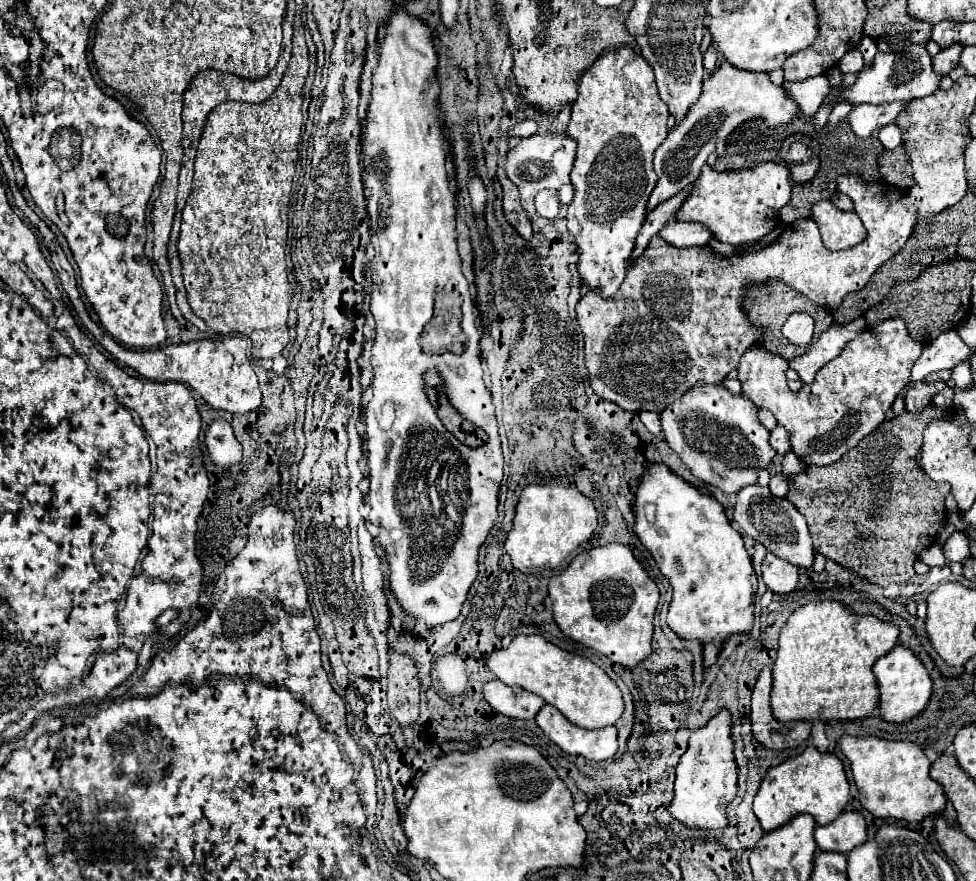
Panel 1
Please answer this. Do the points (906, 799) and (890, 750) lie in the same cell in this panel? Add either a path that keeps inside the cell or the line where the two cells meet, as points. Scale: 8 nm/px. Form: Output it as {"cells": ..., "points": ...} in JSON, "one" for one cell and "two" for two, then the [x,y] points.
{"cells":"one","points":[[885,779]]}

